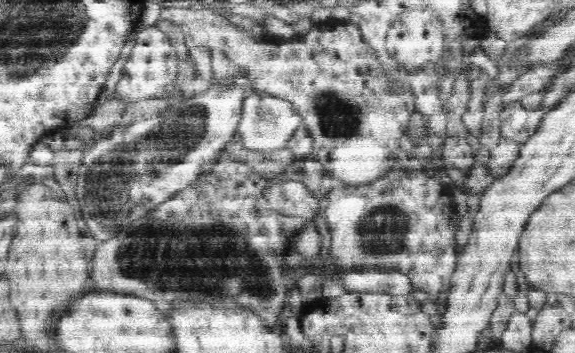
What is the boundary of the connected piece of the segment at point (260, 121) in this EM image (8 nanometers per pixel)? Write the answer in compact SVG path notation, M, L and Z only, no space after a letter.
M253 92L243 102L243 120L239 124L237 136L241 134L247 147L251 149L275 150L286 147L286 140L289 140L289 137L295 132L296 126L299 126L302 121L303 119L297 115L287 101L268 94Z

